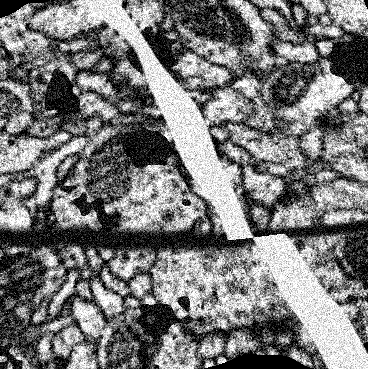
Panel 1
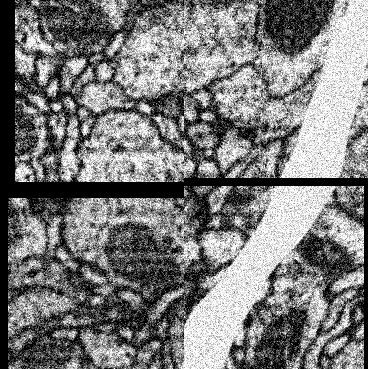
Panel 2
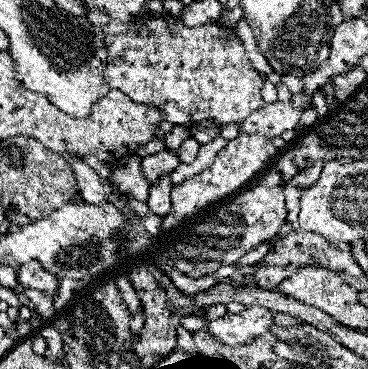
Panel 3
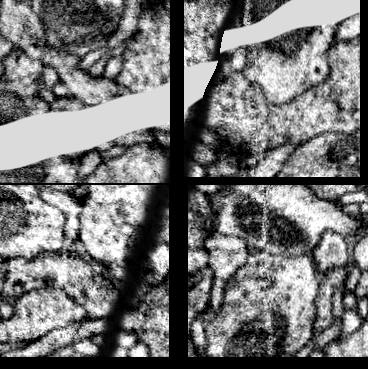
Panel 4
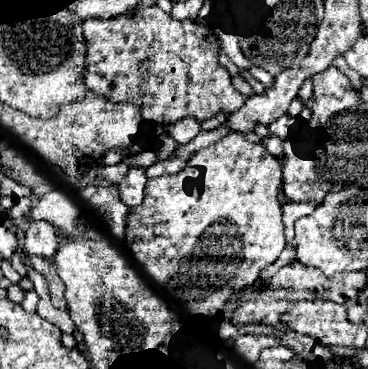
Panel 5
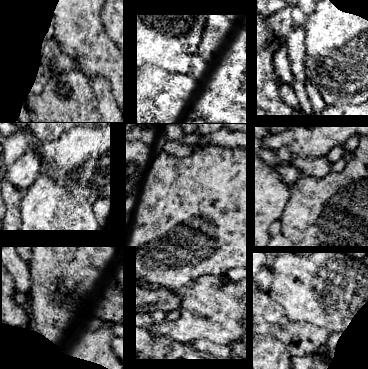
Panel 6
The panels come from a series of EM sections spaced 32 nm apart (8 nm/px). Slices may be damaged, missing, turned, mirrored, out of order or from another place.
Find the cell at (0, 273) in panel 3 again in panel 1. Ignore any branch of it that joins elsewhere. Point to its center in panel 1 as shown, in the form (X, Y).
(325, 47)

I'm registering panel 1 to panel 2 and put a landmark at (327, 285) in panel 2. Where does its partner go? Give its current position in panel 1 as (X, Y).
(280, 57)

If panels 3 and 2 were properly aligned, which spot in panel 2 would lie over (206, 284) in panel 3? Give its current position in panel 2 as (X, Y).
(138, 306)

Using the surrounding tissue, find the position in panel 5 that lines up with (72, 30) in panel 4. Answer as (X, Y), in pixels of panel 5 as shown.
(285, 47)

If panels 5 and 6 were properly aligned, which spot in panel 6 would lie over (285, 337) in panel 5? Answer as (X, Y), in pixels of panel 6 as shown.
(230, 338)

